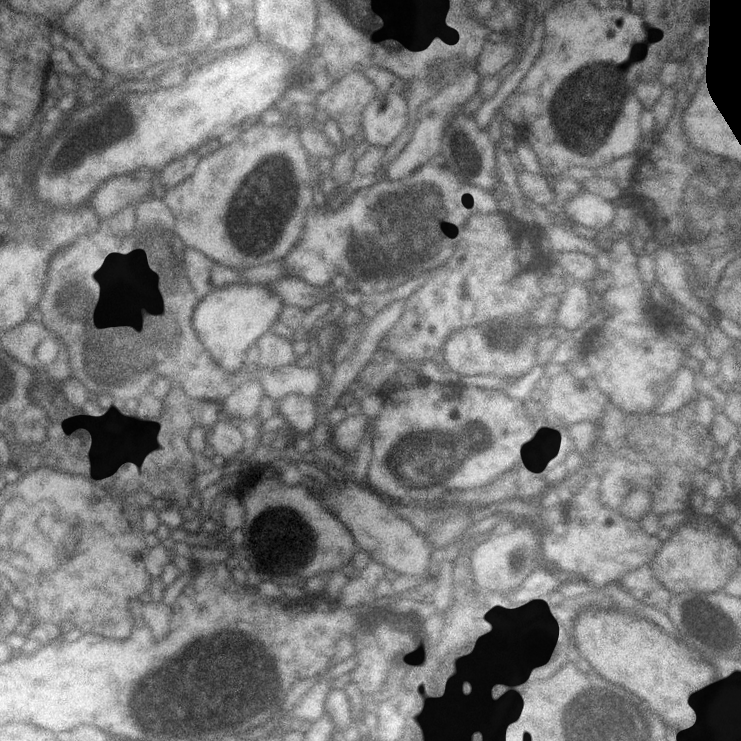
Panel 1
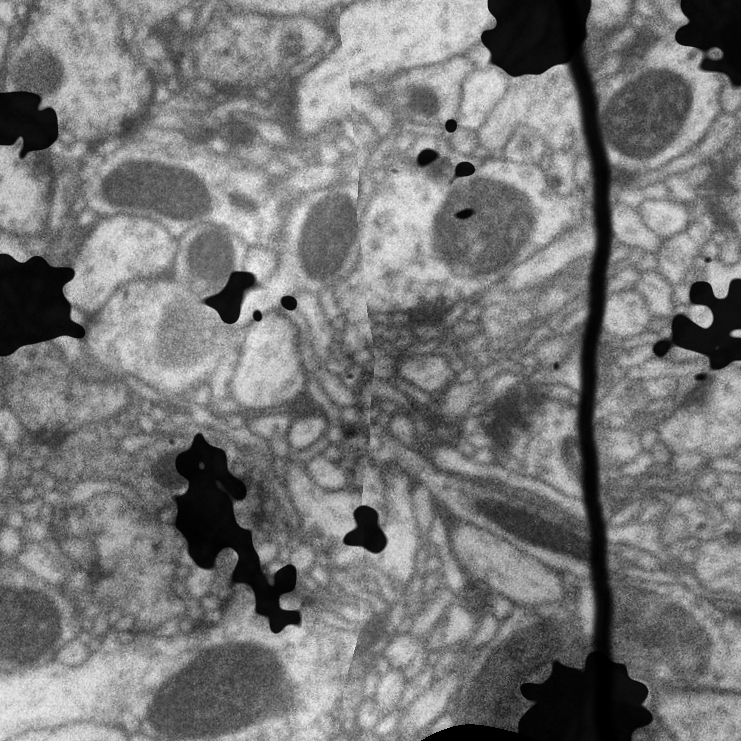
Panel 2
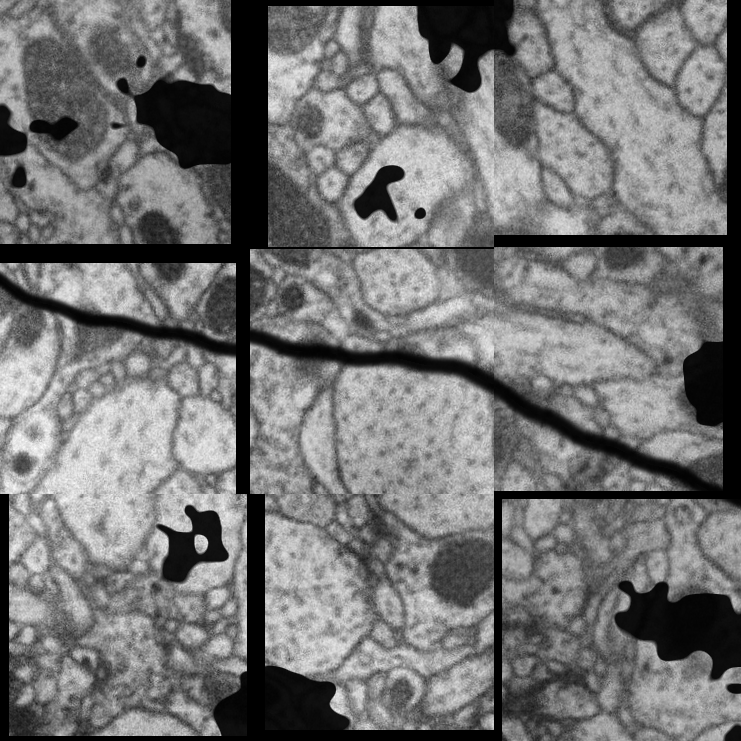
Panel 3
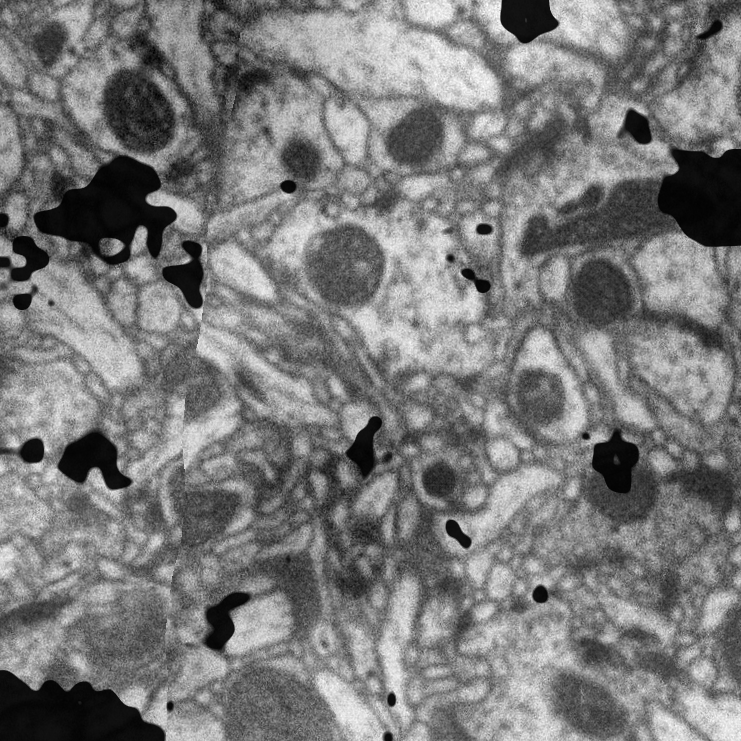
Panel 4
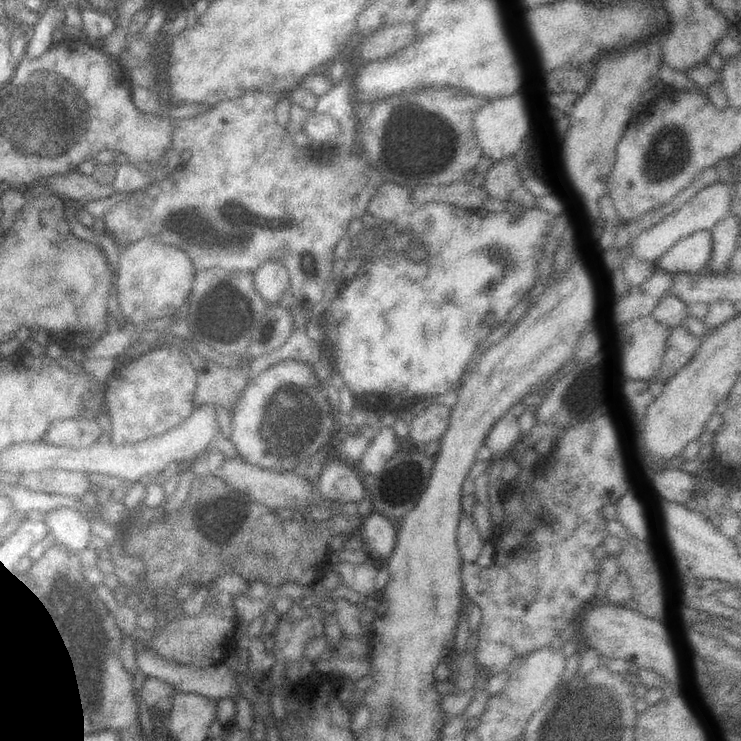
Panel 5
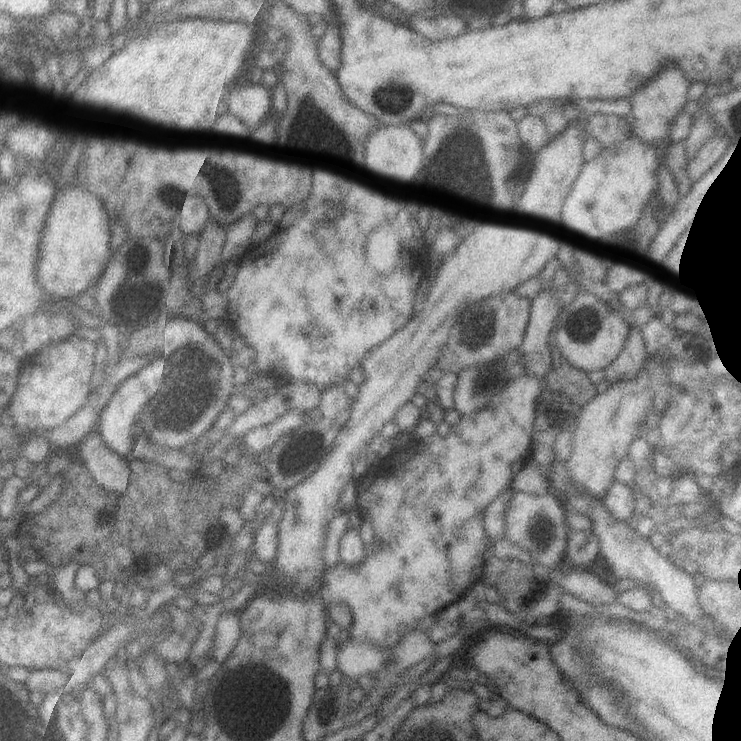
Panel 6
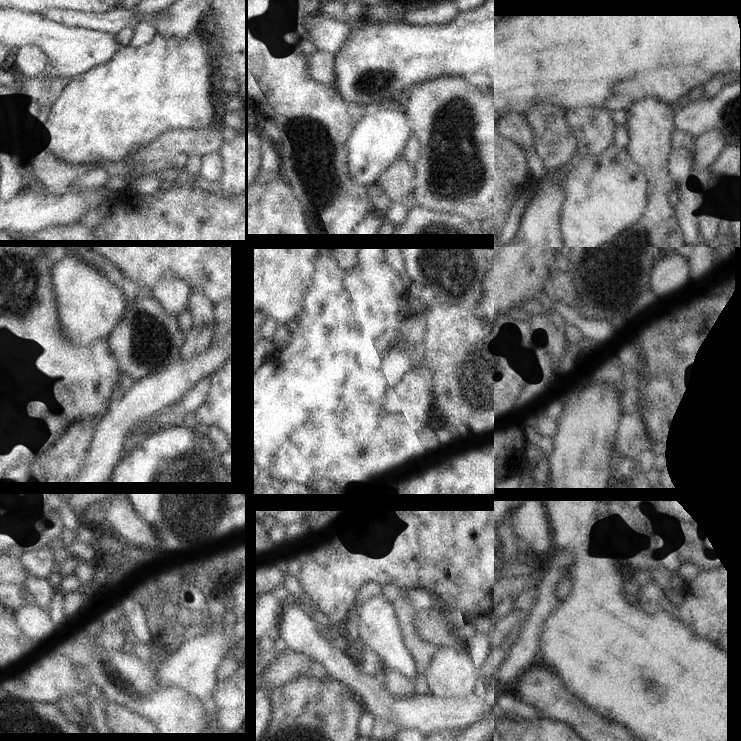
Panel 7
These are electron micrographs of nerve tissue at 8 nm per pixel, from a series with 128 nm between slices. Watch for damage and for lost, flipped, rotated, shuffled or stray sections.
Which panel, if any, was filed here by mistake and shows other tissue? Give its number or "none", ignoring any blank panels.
3

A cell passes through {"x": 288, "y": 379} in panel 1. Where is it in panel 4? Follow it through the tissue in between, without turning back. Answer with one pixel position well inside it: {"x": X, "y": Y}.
{"x": 359, "y": 422}

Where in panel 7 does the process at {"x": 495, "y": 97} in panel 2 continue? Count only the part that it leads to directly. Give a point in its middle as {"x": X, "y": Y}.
{"x": 381, "y": 139}

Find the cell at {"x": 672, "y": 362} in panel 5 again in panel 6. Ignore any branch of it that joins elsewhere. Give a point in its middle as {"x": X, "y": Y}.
{"x": 629, "y": 363}

